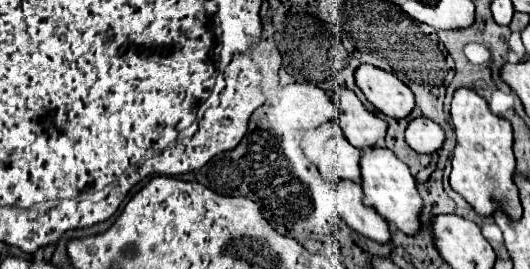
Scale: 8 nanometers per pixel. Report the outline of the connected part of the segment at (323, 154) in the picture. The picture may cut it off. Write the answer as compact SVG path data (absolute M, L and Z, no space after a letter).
M325 122L311 128L301 138L301 148L305 156L319 168L325 182L337 184L337 180L359 182L359 154L353 148L339 124Z

